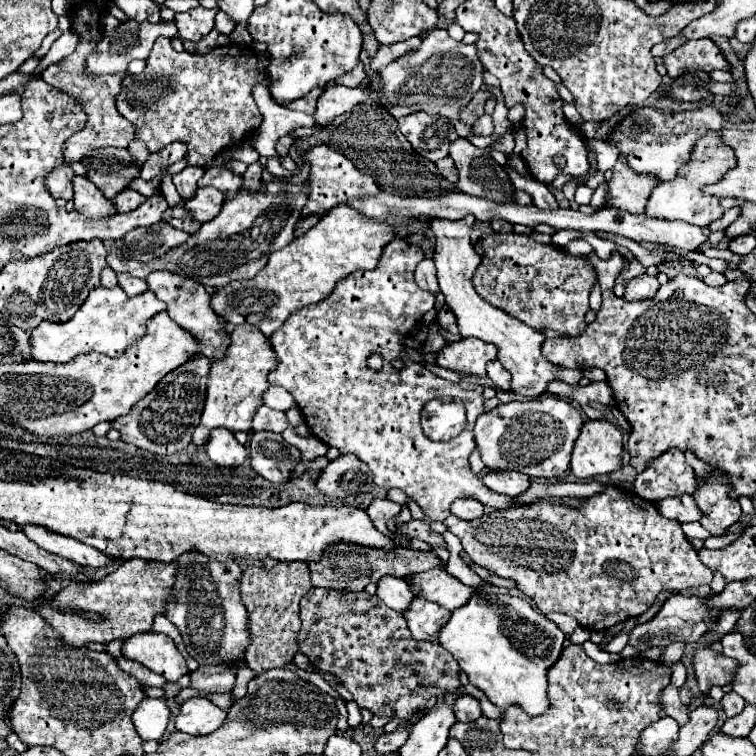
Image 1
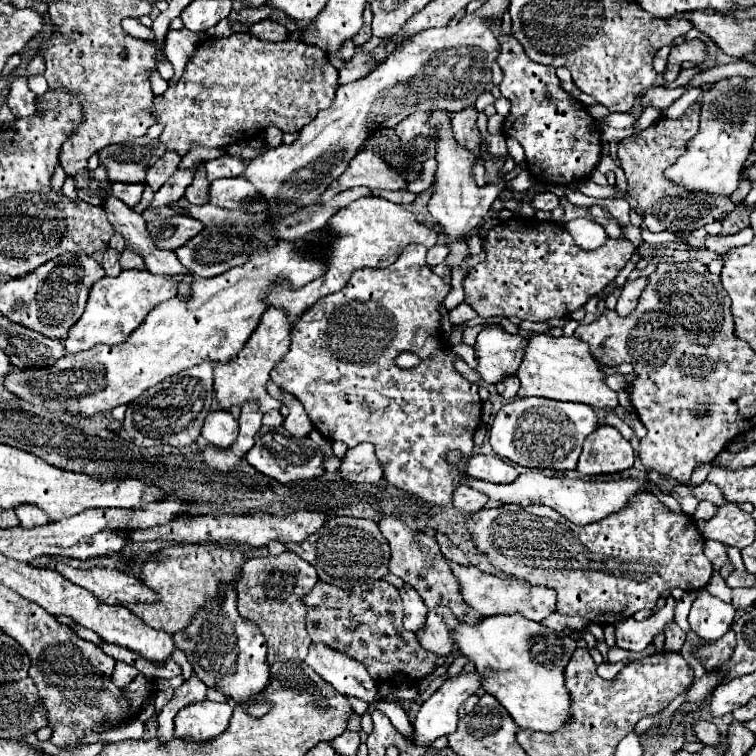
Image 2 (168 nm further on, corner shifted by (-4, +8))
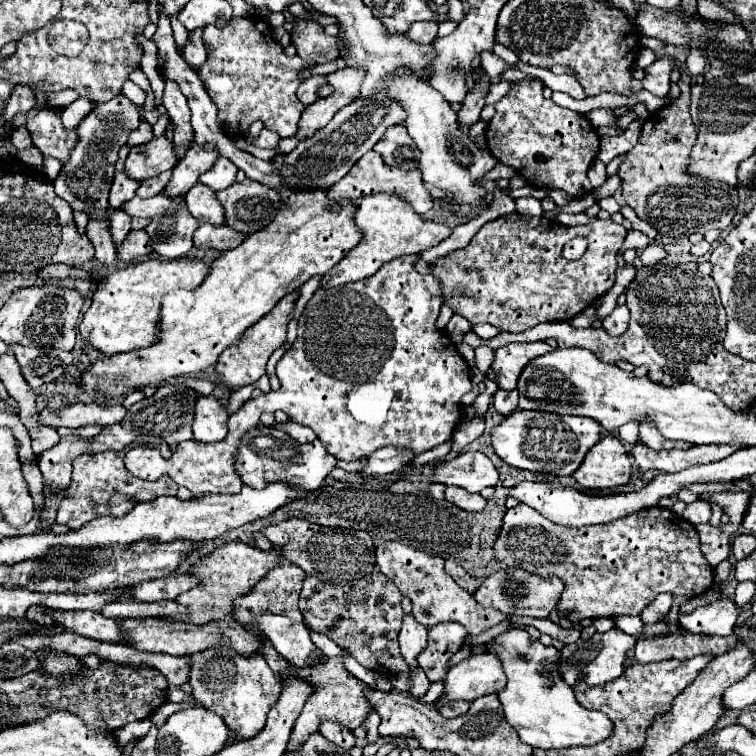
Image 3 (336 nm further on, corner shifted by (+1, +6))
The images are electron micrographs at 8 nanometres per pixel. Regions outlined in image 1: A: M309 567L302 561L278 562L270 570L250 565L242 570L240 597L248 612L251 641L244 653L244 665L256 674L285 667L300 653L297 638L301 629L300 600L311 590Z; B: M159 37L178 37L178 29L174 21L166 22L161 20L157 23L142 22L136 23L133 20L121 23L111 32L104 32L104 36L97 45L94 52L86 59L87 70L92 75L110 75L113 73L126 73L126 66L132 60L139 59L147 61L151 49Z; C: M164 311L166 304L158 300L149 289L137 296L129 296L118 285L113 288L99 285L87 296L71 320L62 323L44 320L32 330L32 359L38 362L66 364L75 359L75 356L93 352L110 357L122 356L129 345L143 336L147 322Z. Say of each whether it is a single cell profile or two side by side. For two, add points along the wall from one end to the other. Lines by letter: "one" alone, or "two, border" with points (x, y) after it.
A: one
B: one
C: one

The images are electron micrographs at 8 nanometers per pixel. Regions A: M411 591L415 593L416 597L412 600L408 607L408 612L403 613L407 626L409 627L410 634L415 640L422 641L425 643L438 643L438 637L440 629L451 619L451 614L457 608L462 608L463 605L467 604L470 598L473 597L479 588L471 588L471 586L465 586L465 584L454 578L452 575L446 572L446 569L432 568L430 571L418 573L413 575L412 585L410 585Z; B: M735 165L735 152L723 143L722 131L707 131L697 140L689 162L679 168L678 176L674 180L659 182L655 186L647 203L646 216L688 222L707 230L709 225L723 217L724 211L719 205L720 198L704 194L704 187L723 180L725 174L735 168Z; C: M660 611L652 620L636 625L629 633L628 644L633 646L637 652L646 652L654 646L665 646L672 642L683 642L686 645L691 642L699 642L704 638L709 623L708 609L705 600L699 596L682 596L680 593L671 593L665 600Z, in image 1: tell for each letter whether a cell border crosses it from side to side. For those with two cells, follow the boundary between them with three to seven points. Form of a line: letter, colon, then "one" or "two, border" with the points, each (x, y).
A: two, border (416, 597), (421, 596), (424, 599), (435, 601), (443, 605), (451, 613)
B: one
C: one

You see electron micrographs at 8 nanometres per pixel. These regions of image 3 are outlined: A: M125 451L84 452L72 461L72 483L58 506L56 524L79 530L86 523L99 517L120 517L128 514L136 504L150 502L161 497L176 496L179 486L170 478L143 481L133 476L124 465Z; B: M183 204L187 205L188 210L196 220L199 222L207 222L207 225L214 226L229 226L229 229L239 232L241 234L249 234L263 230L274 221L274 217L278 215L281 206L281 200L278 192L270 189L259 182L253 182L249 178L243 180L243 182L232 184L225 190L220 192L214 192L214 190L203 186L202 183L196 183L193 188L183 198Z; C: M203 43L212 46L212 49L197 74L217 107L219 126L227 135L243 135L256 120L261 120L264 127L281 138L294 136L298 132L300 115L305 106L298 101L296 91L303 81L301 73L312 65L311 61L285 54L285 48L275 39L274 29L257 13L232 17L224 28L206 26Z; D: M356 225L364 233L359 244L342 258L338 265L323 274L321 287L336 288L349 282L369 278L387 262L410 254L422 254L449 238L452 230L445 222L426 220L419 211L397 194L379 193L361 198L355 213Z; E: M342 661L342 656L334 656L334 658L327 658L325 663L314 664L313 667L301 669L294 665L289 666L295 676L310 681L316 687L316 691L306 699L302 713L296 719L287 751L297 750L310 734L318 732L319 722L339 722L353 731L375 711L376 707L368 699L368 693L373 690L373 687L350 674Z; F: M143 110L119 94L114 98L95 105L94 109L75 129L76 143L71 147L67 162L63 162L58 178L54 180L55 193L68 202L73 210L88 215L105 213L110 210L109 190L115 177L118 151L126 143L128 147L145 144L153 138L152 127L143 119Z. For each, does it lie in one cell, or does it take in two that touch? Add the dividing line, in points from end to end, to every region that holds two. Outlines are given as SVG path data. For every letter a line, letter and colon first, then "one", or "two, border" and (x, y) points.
A: one
B: two, border (217, 193), (217, 200), (224, 210), (224, 221), (226, 224)
C: one
D: one
E: one
F: two, border (143, 119), (138, 127), (128, 136), (127, 142)

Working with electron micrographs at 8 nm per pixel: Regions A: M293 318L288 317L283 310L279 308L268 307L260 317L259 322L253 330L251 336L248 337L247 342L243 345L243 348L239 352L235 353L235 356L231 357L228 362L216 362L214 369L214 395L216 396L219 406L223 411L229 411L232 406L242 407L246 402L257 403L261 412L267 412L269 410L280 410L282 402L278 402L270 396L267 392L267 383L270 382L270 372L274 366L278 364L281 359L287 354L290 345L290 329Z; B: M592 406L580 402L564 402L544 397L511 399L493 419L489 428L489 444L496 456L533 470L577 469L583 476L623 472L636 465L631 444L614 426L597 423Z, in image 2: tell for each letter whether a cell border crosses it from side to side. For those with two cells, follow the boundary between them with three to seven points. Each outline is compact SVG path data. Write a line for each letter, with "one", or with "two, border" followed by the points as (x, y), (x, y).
A: one
B: two, border (597, 424), (581, 444), (581, 450), (575, 464), (576, 467)

